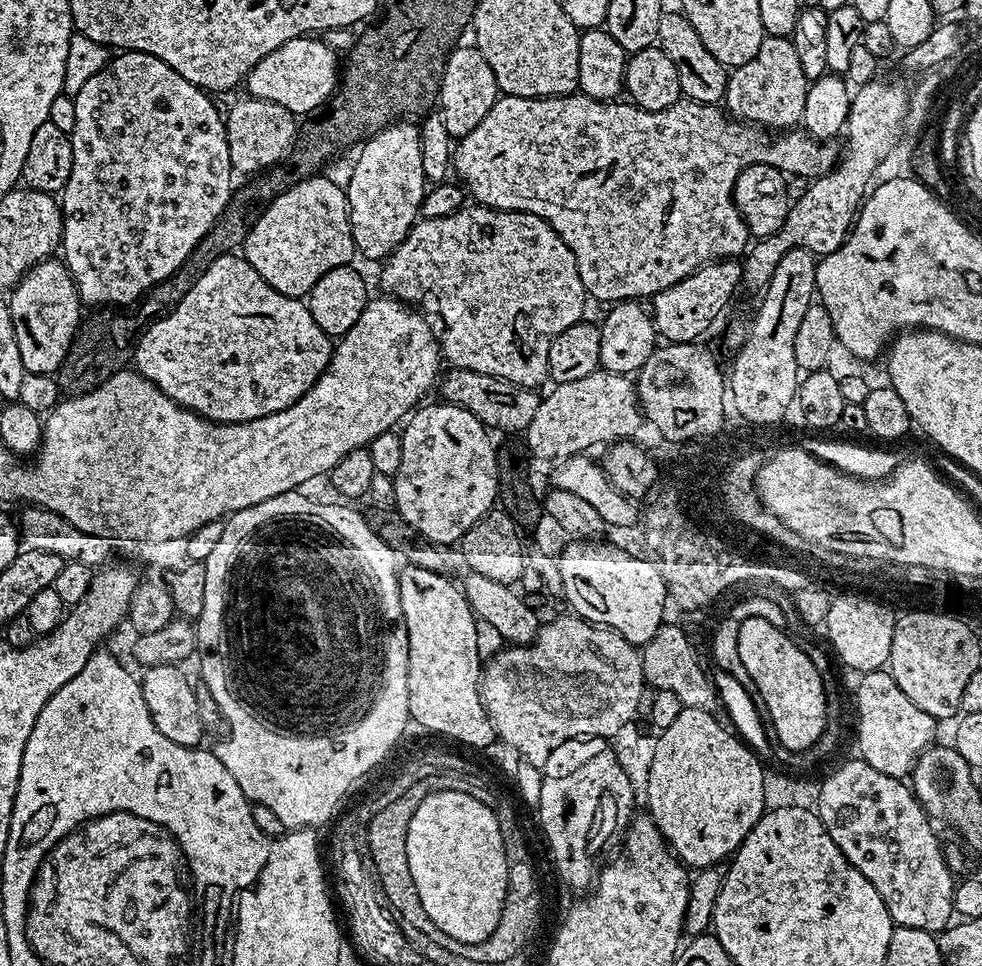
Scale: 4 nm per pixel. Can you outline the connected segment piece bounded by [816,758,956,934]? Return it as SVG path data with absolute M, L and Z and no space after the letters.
M859 758L838 765L819 785L817 816L843 856L878 890L893 923L933 934L949 927L955 913L956 878L953 878L942 854L933 823L917 802L911 787L901 777L882 774L882 770L874 770L874 766Z

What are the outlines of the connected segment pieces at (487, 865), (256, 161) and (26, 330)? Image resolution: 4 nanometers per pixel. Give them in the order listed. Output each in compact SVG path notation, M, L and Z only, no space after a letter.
M454 790L435 792L426 797L422 806L418 806L418 810L414 810L414 818L410 818L410 830L406 830L406 858L410 858L410 874L414 877L414 886L418 886L418 898L422 898L422 906L434 922L434 926L438 926L438 930L450 934L450 938L458 938L458 942L463 944L477 944L490 938L490 934L494 934L494 930L498 926L498 918L504 909L504 899L508 893L508 863L504 853L504 839L499 830L500 816L492 811L493 809L489 805L483 804L481 800L465 792L455 792Z
M244 96L225 115L227 145L235 173L253 176L279 164L298 142L298 120L280 103Z
M63 259L39 260L11 289L6 303L14 322L14 338L18 338L18 354L22 354L24 371L55 373L82 323L82 301Z

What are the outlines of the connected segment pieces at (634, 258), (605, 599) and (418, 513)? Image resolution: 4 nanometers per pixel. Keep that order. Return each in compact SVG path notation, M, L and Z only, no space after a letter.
M573 94L570 96L535 96L534 98L501 95L494 102L494 106L490 106L490 114L486 114L486 118L482 118L482 122L478 122L478 126L474 126L474 130L470 130L470 134L459 137L458 143L455 145L452 153L452 168L454 169L455 175L456 172L460 175L460 177L458 177L459 183L466 189L467 195L471 197L471 199L472 196L476 199L473 201L475 201L477 205L485 208L500 208L504 212L525 212L526 214L534 214L538 218L545 220L545 222L554 229L558 234L558 238L562 238L562 242L566 242L566 246L570 246L570 250L576 259L578 274L582 278L582 286L584 287L585 293L587 293L591 299L593 296L596 300L608 300L607 302L623 302L626 300L640 302L645 298L650 298L654 294L658 294L662 290L666 290L670 286L674 286L678 282L682 282L682 278L694 274L704 264L710 264L713 260L731 260L739 257L741 253L749 247L750 233L746 226L746 222L742 218L742 214L738 210L738 206L732 201L732 191L738 182L738 174L742 174L742 170L746 170L750 165L769 164L770 166L779 168L781 172L787 174L789 177L808 176L807 178L815 178L817 176L825 176L827 172L831 172L842 156L841 145L839 145L836 140L816 140L815 137L808 135L808 133L803 130L784 130L779 134L773 134L771 131L765 130L755 124L749 124L742 120L730 118L729 113L725 111L723 107L715 104L703 104L702 102L694 102L693 100L681 98L675 100L670 106L666 106L666 110L646 110L631 102L625 102L625 104L620 103L621 102L617 102L616 100L595 100L583 94Z
M592 540L568 544L564 553L558 556L564 587L562 596L564 600L568 599L572 607L569 609L581 620L613 628L637 646L650 642L660 625L665 623L664 600L666 604L669 599L668 588L655 563L640 556L631 556L612 544L595 544Z
M443 402L427 404L407 417L400 432L402 463L394 477L395 511L433 544L455 545L497 503L497 449L492 448L489 429L470 410Z

